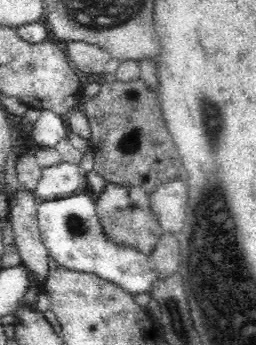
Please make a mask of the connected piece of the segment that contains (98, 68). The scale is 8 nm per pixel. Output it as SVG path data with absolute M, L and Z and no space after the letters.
M72 41L66 49L68 61L72 67L82 75L102 75L106 73L106 63L110 61L110 55L102 47L92 47L88 43Z

